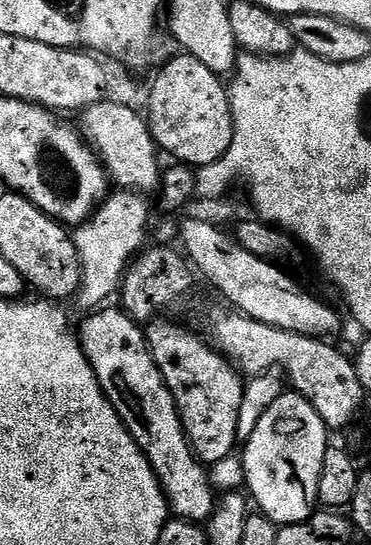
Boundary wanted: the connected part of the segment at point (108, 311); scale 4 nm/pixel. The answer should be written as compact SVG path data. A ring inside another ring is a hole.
M114 306L103 307L101 310L94 310L89 313L90 316L82 324L82 332L80 328L80 339L82 341L82 349L84 354L88 358L88 362L92 366L92 370L96 374L96 378L100 382L100 386L104 390L104 394L108 398L108 402L112 402L112 406L116 410L116 414L120 414L120 418L124 422L124 426L132 434L132 438L140 445L142 452L148 458L148 462L152 466L152 470L156 474L156 478L162 484L162 491L166 493L168 497L168 503L172 509L173 515L175 517L184 520L193 520L195 522L205 522L210 519L210 515L214 513L216 507L216 489L210 481L210 473L208 471L207 465L203 464L197 456L194 455L194 451L190 448L190 443L186 441L186 432L182 428L182 420L178 416L178 407L176 402L172 398L172 394L168 390L168 386L164 382L164 378L160 374L160 370L156 366L156 362L152 358L150 353L150 344L146 341L146 333L144 331L143 325L139 324L138 321L133 320L129 314L122 311L121 307Z

